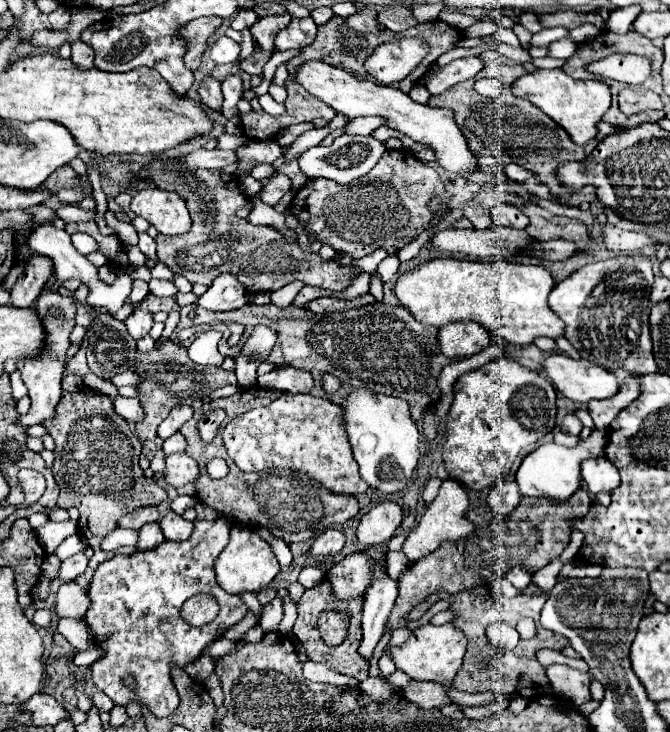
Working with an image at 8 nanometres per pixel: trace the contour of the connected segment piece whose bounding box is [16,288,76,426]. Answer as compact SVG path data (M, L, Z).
M44 288L42 294L38 296L36 304L34 304L34 310L40 316L40 322L42 322L42 328L44 328L46 338L44 338L44 352L40 356L34 356L34 358L18 358L16 360L16 368L22 374L22 382L28 388L28 396L32 398L30 412L16 418L16 424L20 424L20 426L40 424L42 420L54 416L54 408L56 408L56 404L60 400L60 392L62 392L62 388L60 388L62 374L64 374L66 364L68 364L66 350L70 348L70 332L76 326L76 322L74 322L74 316L76 316L76 300L74 300L74 296L62 296L56 290Z

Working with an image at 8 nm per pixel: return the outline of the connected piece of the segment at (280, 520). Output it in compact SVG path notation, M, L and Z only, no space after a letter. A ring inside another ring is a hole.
M205 407L195 410L192 418L180 428L180 434L186 438L188 448L186 454L192 456L198 466L200 474L194 482L196 488L196 498L200 502L212 506L218 514L224 514L232 520L244 520L246 524L252 526L262 526L268 528L276 538L284 540L286 544L292 542L306 542L322 534L326 528L332 524L344 524L350 518L356 516L358 512L358 500L354 496L340 496L324 488L322 484L310 480L302 472L292 472L292 470L272 470L272 472L240 472L236 464L228 460L228 454L224 452L224 446L220 444L220 434L210 442L202 442L196 430L196 422L205 413ZM212 458L224 458L230 466L230 472L222 480L212 480L206 464Z

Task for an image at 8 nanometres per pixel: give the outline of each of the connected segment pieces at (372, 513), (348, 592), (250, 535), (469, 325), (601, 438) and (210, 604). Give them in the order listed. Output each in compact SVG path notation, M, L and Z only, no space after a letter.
M390 500L380 502L360 518L356 538L362 546L386 544L394 536L400 522L402 522L402 508Z
M350 554L336 562L326 578L332 582L332 592L338 600L354 598L354 596L364 596L368 586L370 586L370 572L368 572L368 562L364 556Z
M236 528L230 530L230 542L214 562L216 582L228 594L260 592L260 590L268 588L268 584L274 580L278 570L280 570L280 566L278 566L278 560L272 552L270 544L266 544L256 532L236 532Z
M452 322L440 330L438 338L444 354L472 356L490 344L492 334L476 322Z
M592 430L590 438L580 440L576 446L566 448L554 442L542 444L536 448L532 454L528 454L518 472L516 472L516 484L520 488L522 496L532 496L532 498L552 498L558 502L566 502L578 488L580 488L580 464L582 460L588 458L600 458L602 448L606 444L606 432L604 430Z
M192 596L192 598L188 598L182 604L180 616L192 626L208 624L212 618L216 618L216 600L214 600L214 596Z

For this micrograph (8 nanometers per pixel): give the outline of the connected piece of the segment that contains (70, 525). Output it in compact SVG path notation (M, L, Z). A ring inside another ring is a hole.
M48 520L46 524L42 524L38 530L36 530L36 536L38 536L38 542L40 546L50 554L56 550L56 546L70 534L76 534L78 532L78 524L74 520L68 520L68 522L52 522Z

